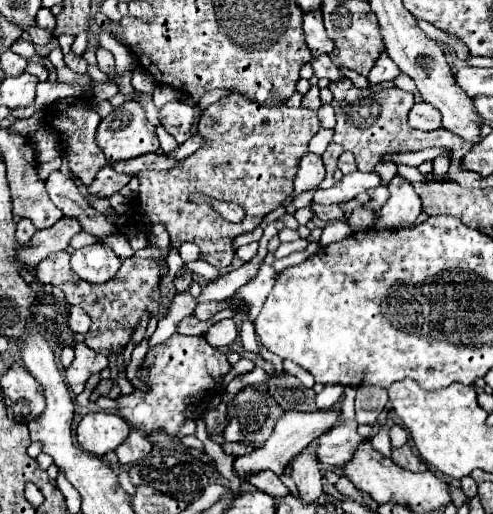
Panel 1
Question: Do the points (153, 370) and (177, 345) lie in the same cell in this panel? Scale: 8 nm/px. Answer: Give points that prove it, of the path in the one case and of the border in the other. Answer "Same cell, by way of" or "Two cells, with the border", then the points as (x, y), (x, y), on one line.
Same cell, by way of (165, 354)

